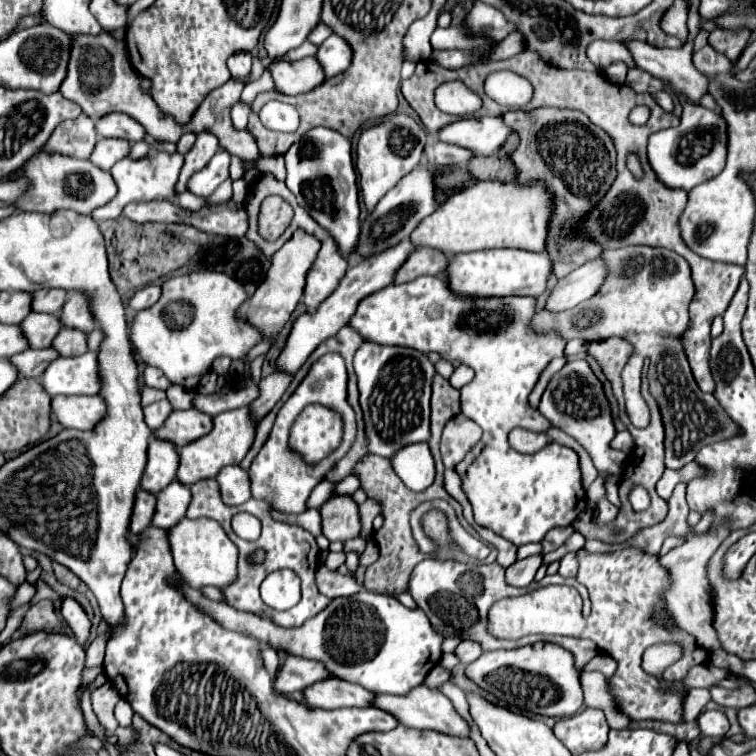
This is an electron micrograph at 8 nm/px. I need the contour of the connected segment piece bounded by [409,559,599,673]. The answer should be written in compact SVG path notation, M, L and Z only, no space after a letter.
M423 559L421 563L415 565L415 569L411 573L409 593L415 599L417 607L421 611L425 611L425 615L429 617L431 625L435 627L435 631L439 631L439 635L477 641L483 651L515 649L515 647L521 647L521 645L531 645L531 643L537 643L537 641L547 641L547 643L555 643L555 645L567 649L569 653L573 653L575 669L579 673L583 673L583 667L599 653L595 643L591 643L587 639L575 639L575 637L529 635L529 637L523 637L523 639L517 639L517 641L493 637L487 631L487 617L489 617L491 605L497 603L499 599L505 599L505 597L515 597L515 595L529 593L529 587L517 589L517 587L507 585L505 583L505 569L501 565L497 565L497 563L491 563L491 565L467 565L467 563L459 563L455 559L447 559L447 561Z

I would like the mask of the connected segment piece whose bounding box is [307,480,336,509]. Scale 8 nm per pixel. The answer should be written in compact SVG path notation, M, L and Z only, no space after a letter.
M327 480L320 482L311 492L307 505L309 508L319 509L330 497L336 483Z

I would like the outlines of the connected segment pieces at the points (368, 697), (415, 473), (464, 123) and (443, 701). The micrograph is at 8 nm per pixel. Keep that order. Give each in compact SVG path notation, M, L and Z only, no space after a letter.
M337 677L321 679L303 691L303 699L309 707L323 707L323 709L339 709L339 707L371 707L373 693L367 689L341 681Z
M413 443L391 457L395 473L411 491L425 491L435 481L435 461L427 443Z
M467 117L439 129L439 141L465 147L473 155L493 155L507 139L511 129L499 117Z
M421 683L419 687L413 687L413 691L409 691L407 695L377 695L373 707L379 707L381 711L395 715L395 719L399 719L399 723L405 727L433 729L433 731L441 731L447 735L459 735L459 737L469 735L469 727L465 719L455 711L453 703L439 689L431 689L425 683Z

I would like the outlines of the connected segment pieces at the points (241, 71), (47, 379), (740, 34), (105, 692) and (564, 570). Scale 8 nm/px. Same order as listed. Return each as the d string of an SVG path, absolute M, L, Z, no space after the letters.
M239 51L235 55L231 55L231 59L227 59L227 67L231 71L231 77L245 77L251 71L251 55L247 51Z
M87 351L79 357L59 357L39 377L47 395L97 395L99 373L97 353Z
M715 29L711 35L709 35L709 45L723 53L725 57L729 57L731 63L735 63L743 49L747 47L747 39L749 39L751 31L749 29L741 29L741 31L733 31L733 29Z
M107 681L105 685L97 687L95 691L91 691L91 701L93 701L93 711L99 717L99 721L103 723L105 729L117 729L119 723L113 717L113 707L119 701L119 693L117 689Z
M567 553L567 555L563 555L561 559L559 559L559 575L563 575L563 577L575 577L577 575L577 569L579 569L579 565L577 565L577 555L575 553Z

